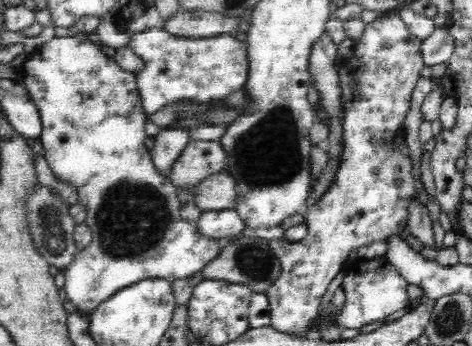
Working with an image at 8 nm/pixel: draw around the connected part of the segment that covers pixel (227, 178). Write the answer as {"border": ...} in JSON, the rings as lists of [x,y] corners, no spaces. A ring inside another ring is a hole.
{"border":[[[221,172],[200,180],[192,196],[196,197],[192,201],[199,210],[222,211],[236,208],[240,191],[236,188],[236,180],[229,173]]]}

